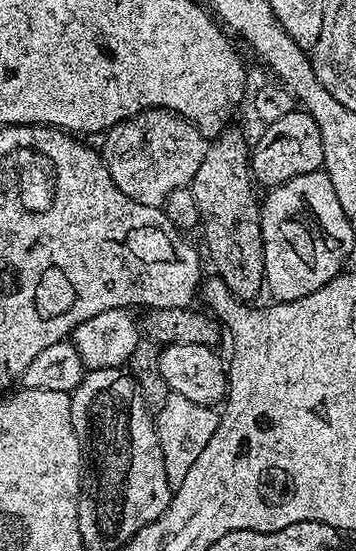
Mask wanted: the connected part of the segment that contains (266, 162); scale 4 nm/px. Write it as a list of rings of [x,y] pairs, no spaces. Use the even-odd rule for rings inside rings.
[[[295,108],[288,116],[284,116],[284,120],[276,120],[261,132],[263,134],[259,136],[258,143],[253,143],[250,152],[250,173],[253,181],[259,187],[273,188],[275,186],[282,186],[285,182],[292,180],[296,176],[316,174],[323,169],[324,144],[322,143],[322,133],[314,117],[306,113],[305,109]]]

